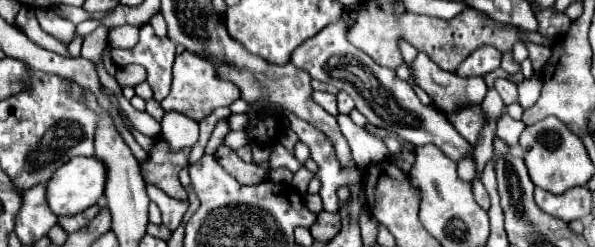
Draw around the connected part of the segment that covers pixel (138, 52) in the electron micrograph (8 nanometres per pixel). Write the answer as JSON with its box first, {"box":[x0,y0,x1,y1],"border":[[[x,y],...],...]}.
{"box":[112,23,176,101],"border":[[[148,23],[140,27],[140,41],[134,49],[112,49],[112,61],[134,61],[146,69],[156,101],[162,101],[170,91],[174,55],[176,43],[168,37],[156,37]]]}

